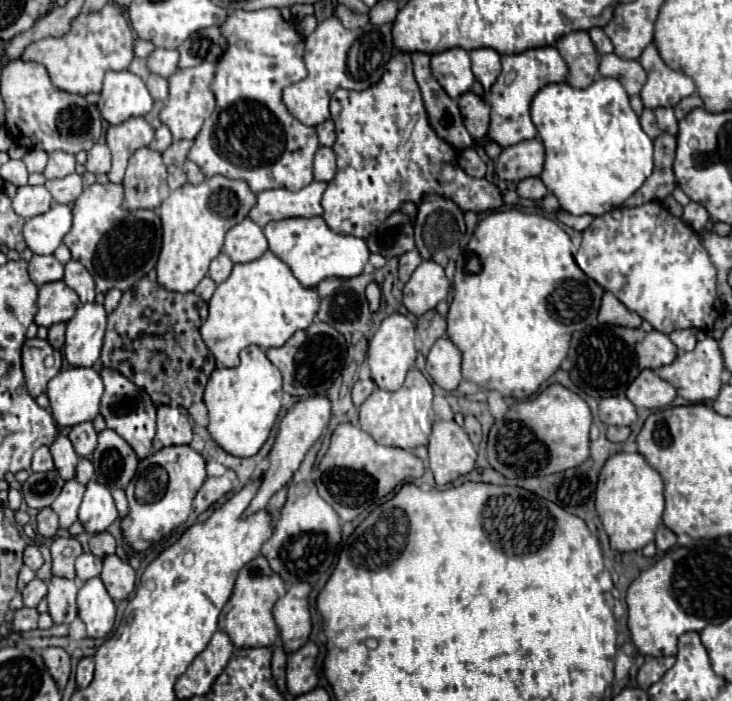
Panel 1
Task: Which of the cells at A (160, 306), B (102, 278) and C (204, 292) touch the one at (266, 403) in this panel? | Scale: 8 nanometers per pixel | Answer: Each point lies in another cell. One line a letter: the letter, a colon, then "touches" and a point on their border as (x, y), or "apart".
A: touches (206, 382)
B: apart
C: apart

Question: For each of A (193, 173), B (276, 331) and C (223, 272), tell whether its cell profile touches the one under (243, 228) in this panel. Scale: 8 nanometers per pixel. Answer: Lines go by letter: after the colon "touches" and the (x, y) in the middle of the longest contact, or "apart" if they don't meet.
A: apart
B: touches (252, 260)
C: touches (228, 256)

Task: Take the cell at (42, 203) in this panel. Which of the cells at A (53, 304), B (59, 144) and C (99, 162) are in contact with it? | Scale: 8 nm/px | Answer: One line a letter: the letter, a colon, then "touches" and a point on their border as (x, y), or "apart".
A: apart
B: apart
C: apart

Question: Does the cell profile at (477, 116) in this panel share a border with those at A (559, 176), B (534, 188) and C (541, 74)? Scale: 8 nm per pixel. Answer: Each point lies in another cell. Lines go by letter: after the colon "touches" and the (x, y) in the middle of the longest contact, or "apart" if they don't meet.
A: apart
B: apart
C: touches (489, 119)

